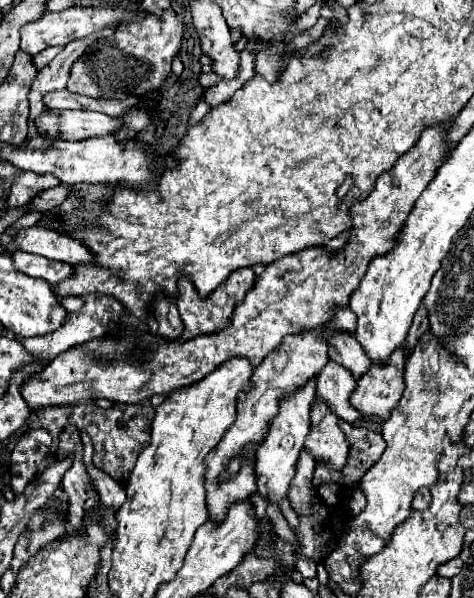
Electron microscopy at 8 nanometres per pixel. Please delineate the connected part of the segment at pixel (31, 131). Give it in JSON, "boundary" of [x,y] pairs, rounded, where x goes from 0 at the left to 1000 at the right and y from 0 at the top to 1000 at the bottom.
{"boundary":[[[190,59],[190,62],[169,65],[169,69],[143,72],[93,115],[80,119],[76,139],[68,139],[68,152],[63,152],[63,191],[57,226],[61,231],[82,227],[70,199],[80,199],[80,192],[97,182],[93,179],[93,159],[105,156],[105,152],[139,145],[152,105],[173,92],[173,85],[186,79],[186,72],[203,69],[203,62],[207,59]]]}

